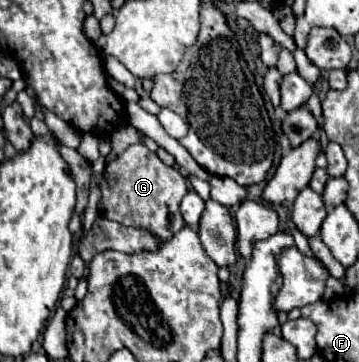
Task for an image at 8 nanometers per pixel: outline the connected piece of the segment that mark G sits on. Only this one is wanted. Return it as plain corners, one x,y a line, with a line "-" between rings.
133,144
115,160
107,162
101,192
103,196
99,202
99,214
123,226
147,228
163,242
171,240
185,226
179,204
187,192
187,182
175,168
165,166
145,144

